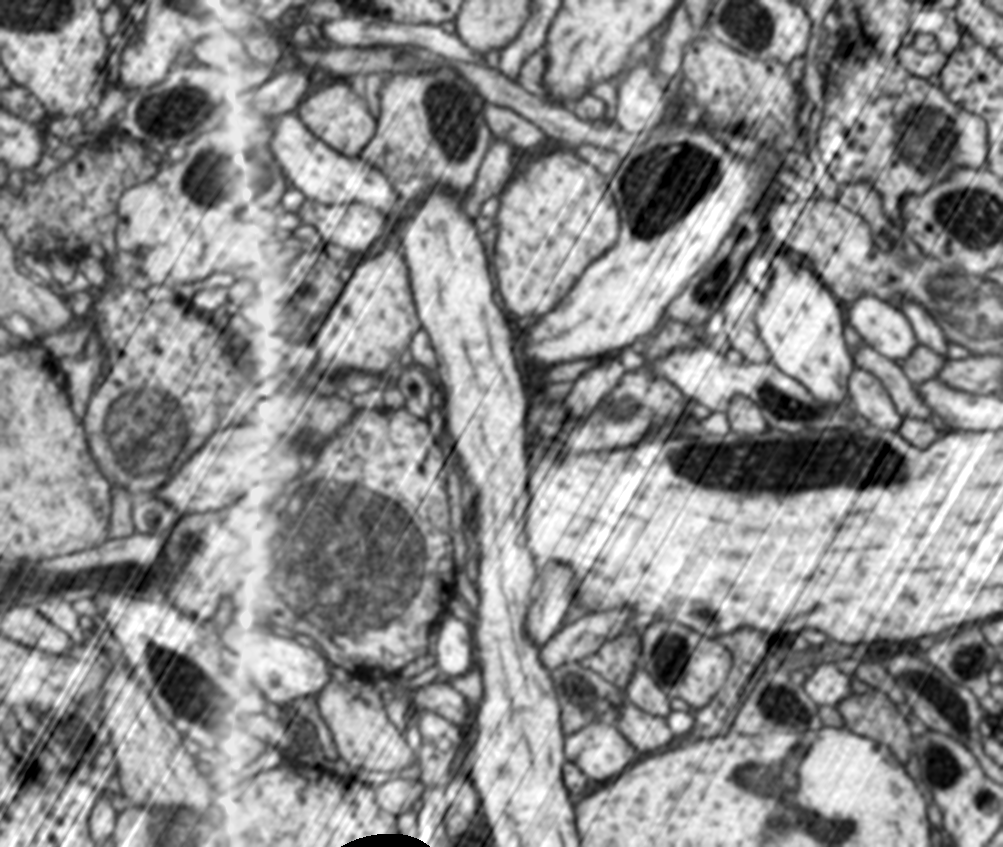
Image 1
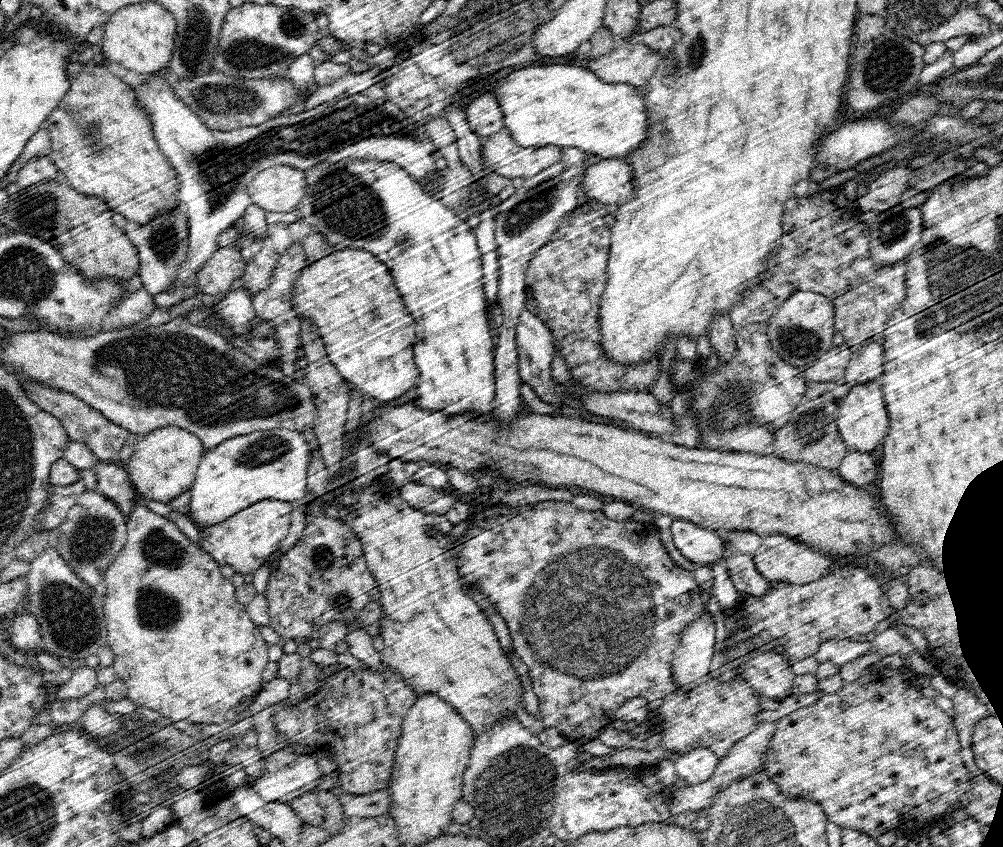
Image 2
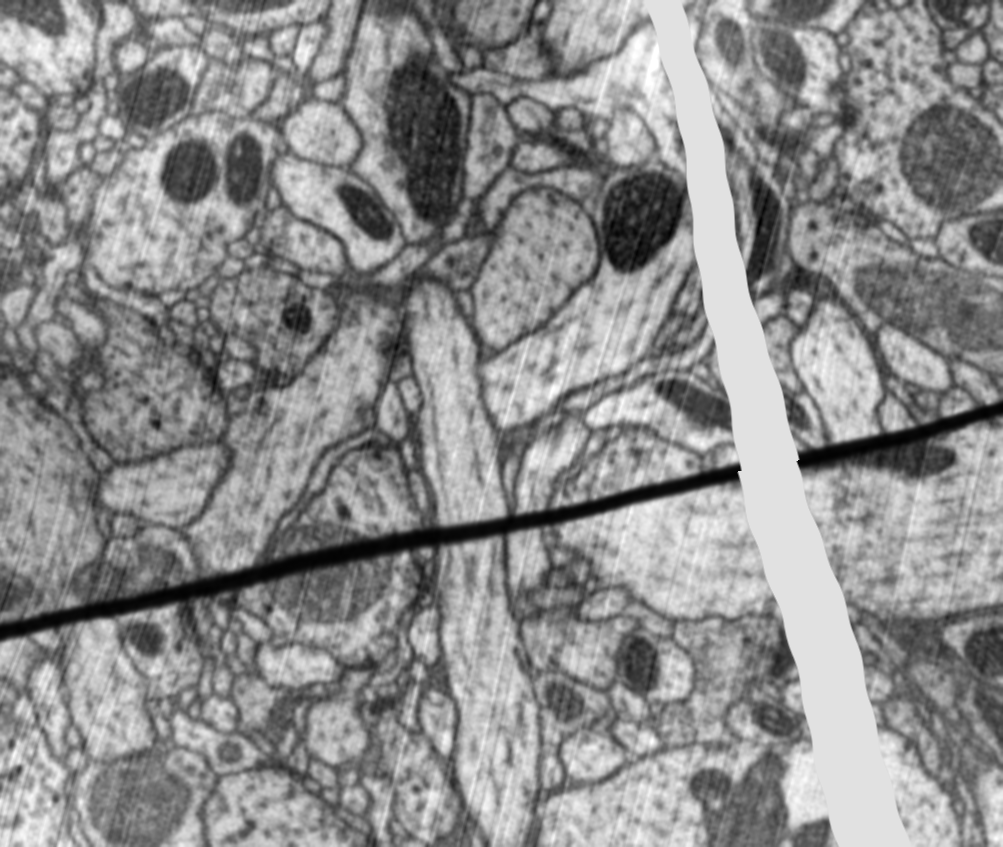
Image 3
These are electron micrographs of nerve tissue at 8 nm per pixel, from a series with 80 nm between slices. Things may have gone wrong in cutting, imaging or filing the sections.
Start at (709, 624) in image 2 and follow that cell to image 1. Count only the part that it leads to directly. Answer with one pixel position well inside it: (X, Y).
(288, 671)

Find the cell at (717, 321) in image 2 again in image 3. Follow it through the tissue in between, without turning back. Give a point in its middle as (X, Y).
(606, 605)

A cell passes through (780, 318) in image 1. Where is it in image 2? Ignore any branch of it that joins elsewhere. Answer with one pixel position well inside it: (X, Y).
(564, 105)

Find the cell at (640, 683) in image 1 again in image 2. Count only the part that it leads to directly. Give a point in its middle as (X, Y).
(832, 365)

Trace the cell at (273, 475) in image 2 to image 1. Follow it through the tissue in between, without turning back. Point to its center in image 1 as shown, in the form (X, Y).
(323, 176)

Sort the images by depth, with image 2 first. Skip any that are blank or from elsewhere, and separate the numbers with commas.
2, 3, 1

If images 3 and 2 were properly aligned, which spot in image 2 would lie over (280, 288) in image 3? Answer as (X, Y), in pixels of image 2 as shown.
(292, 565)

